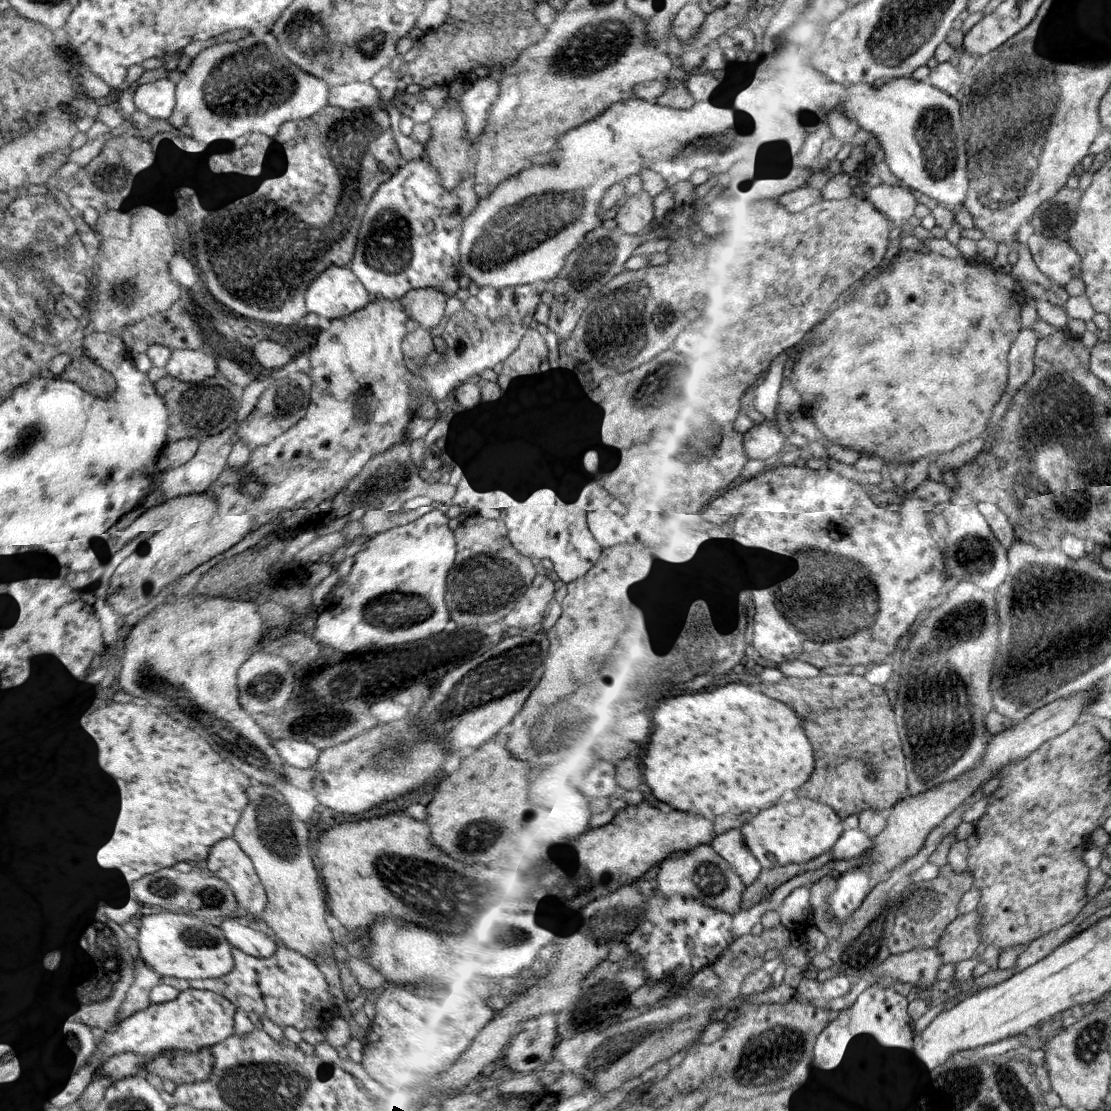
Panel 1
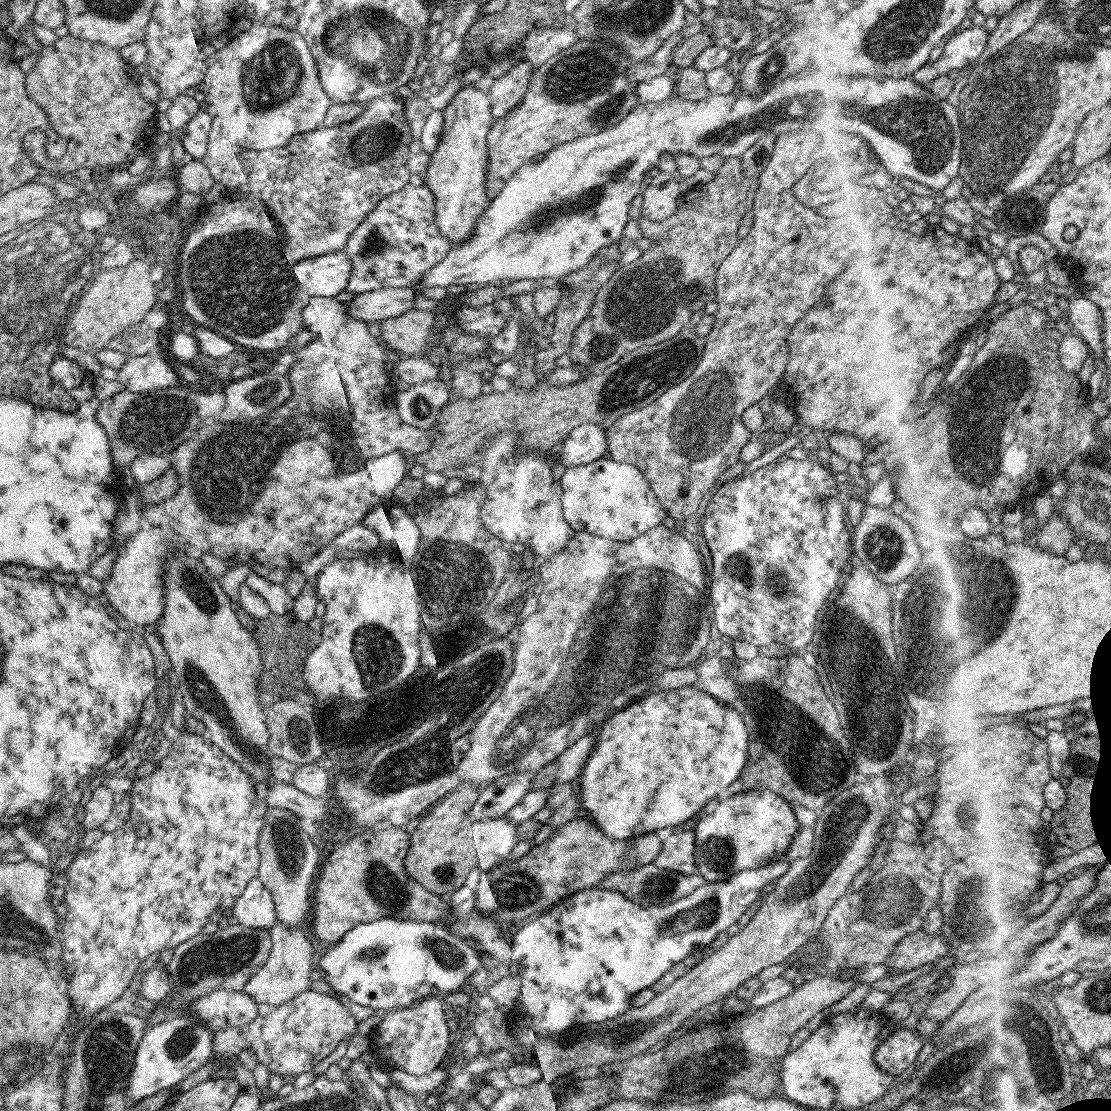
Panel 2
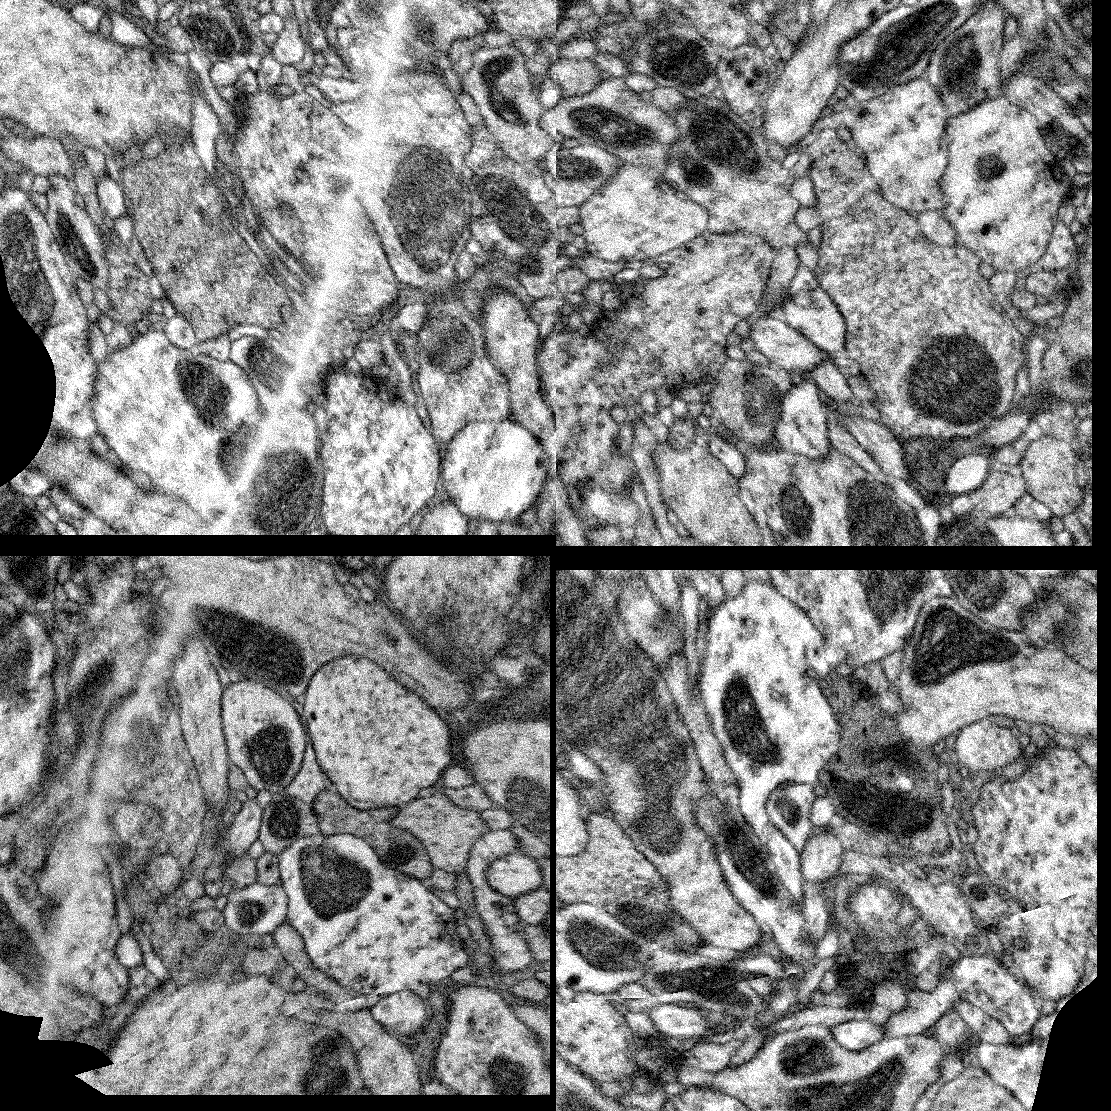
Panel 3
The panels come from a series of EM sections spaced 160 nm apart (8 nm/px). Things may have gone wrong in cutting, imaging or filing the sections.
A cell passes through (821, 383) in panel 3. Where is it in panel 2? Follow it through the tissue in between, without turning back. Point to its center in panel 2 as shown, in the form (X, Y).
(403, 239)

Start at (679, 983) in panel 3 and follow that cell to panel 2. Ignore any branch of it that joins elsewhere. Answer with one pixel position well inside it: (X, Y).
(229, 959)

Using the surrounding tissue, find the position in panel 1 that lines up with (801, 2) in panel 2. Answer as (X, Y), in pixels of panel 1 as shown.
(787, 14)

